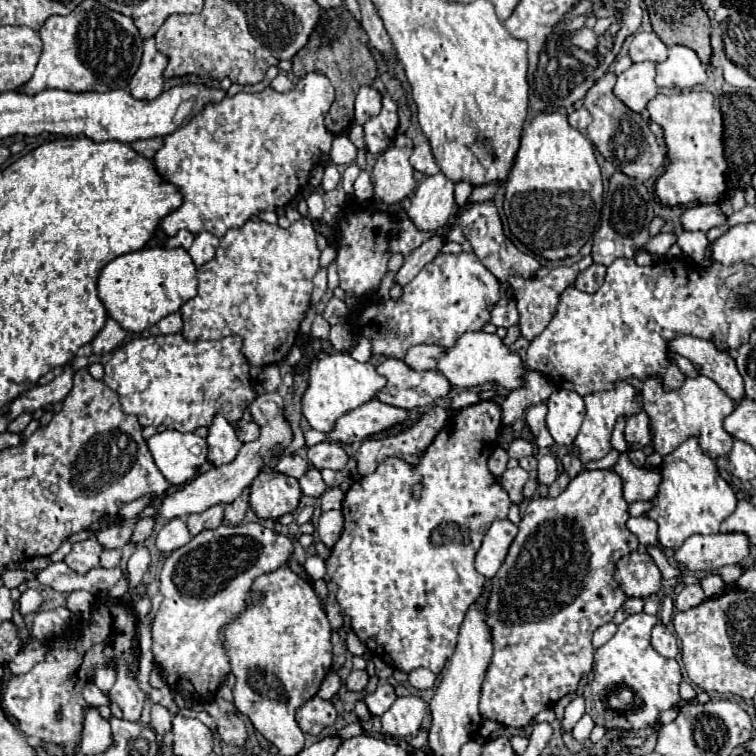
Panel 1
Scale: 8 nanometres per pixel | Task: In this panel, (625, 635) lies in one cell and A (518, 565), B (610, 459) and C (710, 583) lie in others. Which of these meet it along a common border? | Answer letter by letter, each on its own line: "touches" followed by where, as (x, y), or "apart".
A: touches (592, 661)
B: apart
C: apart

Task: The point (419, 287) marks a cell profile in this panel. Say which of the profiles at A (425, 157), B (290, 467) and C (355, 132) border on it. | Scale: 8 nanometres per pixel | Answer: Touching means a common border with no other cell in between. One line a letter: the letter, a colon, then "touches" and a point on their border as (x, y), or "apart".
A: apart
B: apart
C: apart

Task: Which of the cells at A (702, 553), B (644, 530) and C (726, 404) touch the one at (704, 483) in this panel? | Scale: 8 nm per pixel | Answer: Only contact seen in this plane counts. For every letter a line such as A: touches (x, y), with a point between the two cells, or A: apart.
A: touches (695, 534)
B: touches (658, 527)
C: touches (698, 444)

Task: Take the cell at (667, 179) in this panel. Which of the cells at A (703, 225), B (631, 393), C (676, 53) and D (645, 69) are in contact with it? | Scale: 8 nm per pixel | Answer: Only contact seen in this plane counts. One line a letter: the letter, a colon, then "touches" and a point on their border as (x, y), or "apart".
A: touches (703, 203)
B: apart
C: touches (686, 89)
D: touches (651, 98)

